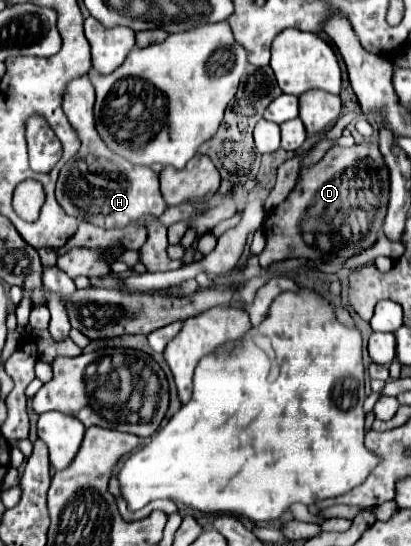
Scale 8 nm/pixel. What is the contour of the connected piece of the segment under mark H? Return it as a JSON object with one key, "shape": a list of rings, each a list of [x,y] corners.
{"shape":[[[81,75],[67,83],[63,93],[63,113],[67,115],[73,131],[81,141],[79,153],[63,165],[57,181],[57,201],[65,209],[67,215],[77,217],[79,221],[93,223],[103,229],[121,229],[133,221],[139,221],[145,215],[159,217],[167,203],[159,193],[159,175],[151,167],[131,165],[123,157],[109,153],[101,137],[95,131],[93,119],[93,101],[95,89],[89,81],[89,75]]]}

